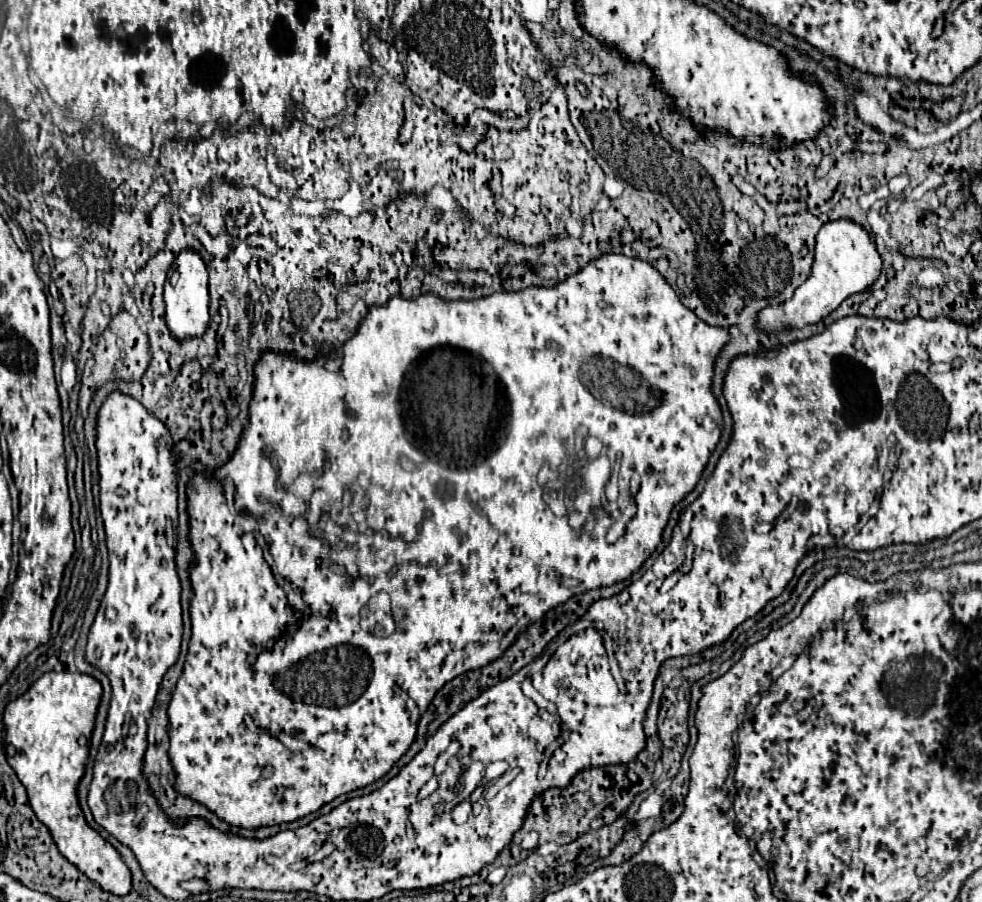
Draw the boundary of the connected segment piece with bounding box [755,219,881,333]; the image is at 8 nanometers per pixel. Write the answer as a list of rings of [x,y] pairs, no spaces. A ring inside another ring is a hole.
[[[831,221],[825,223],[817,235],[815,265],[811,277],[797,287],[795,295],[783,305],[769,305],[757,313],[757,329],[763,333],[775,333],[785,329],[801,329],[821,321],[825,315],[835,311],[849,295],[867,291],[869,285],[881,273],[881,257],[875,249],[873,239],[853,221]]]

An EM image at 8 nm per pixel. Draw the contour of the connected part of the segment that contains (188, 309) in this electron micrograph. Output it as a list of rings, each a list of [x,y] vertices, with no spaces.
[[[187,249],[183,251],[175,261],[177,279],[171,281],[171,277],[165,283],[165,321],[171,331],[171,335],[179,341],[201,337],[209,325],[209,291],[207,291],[207,267],[203,259]]]

